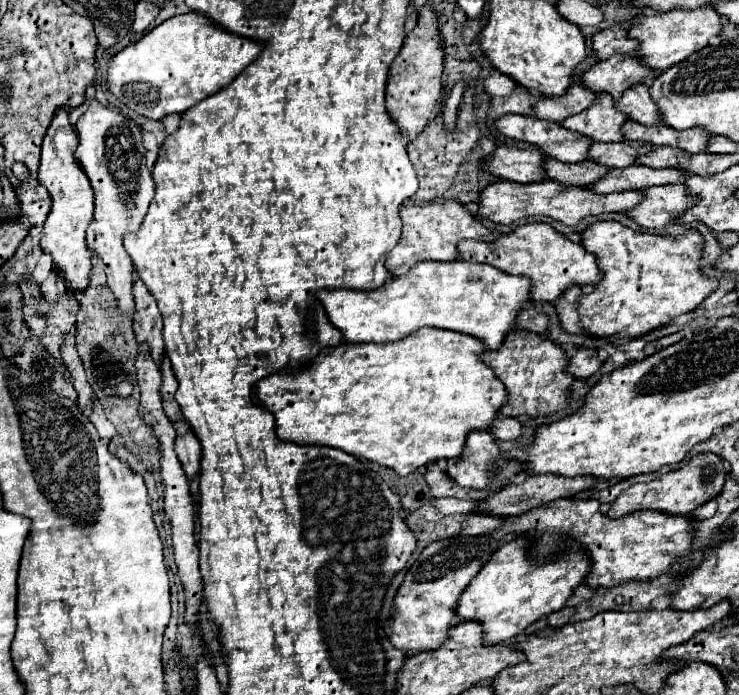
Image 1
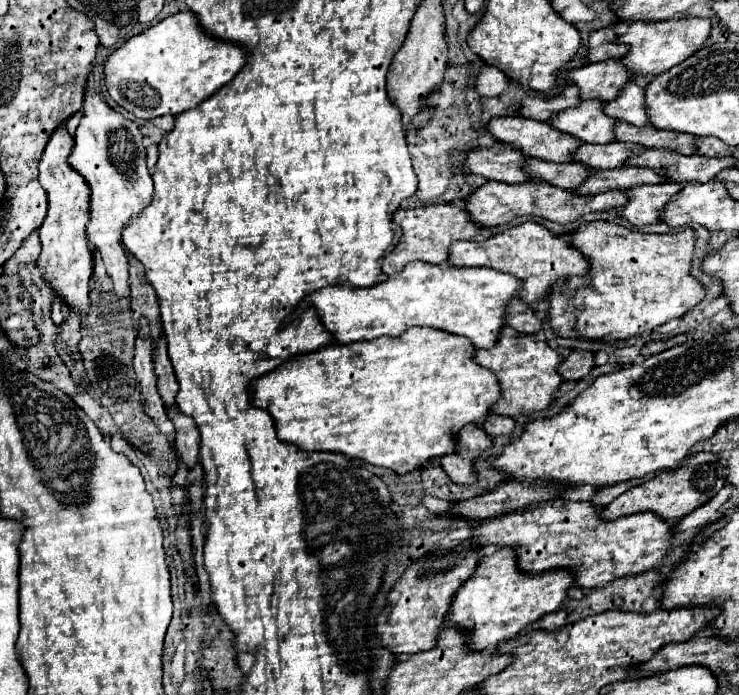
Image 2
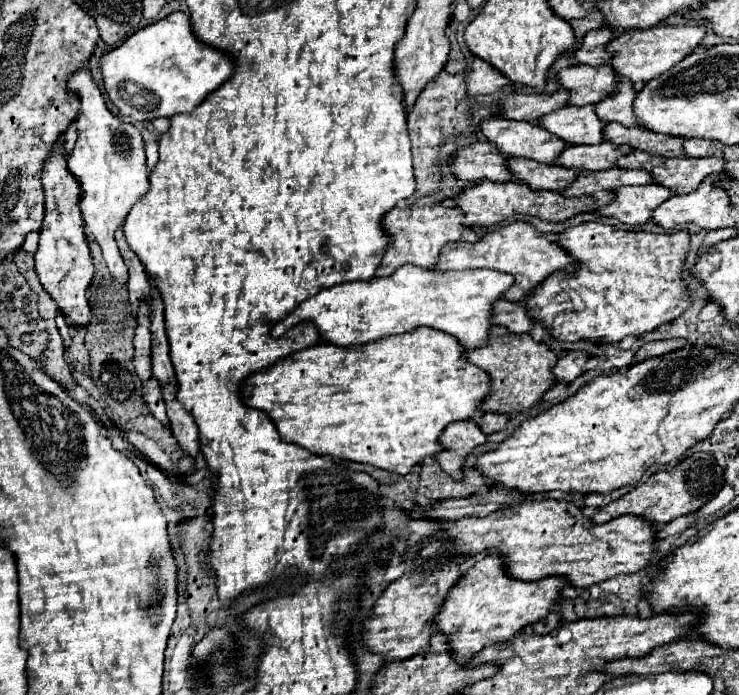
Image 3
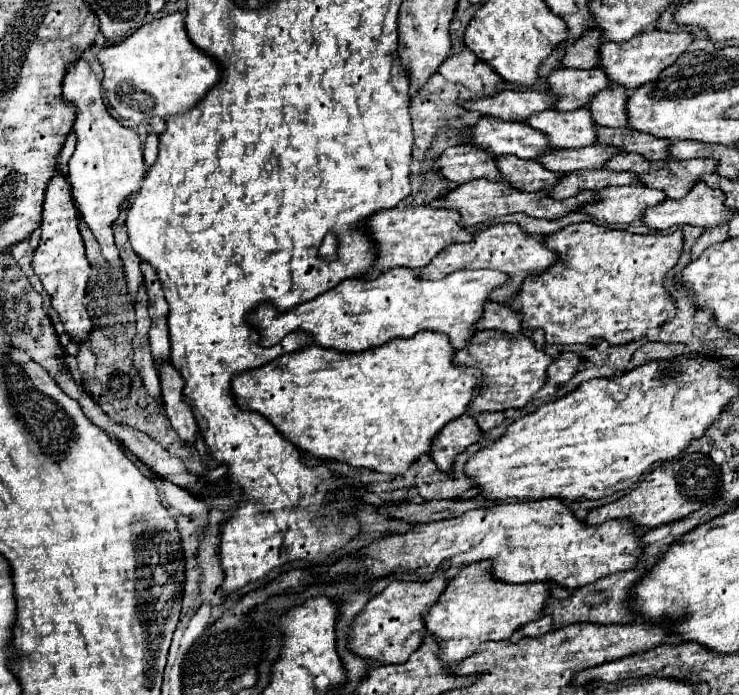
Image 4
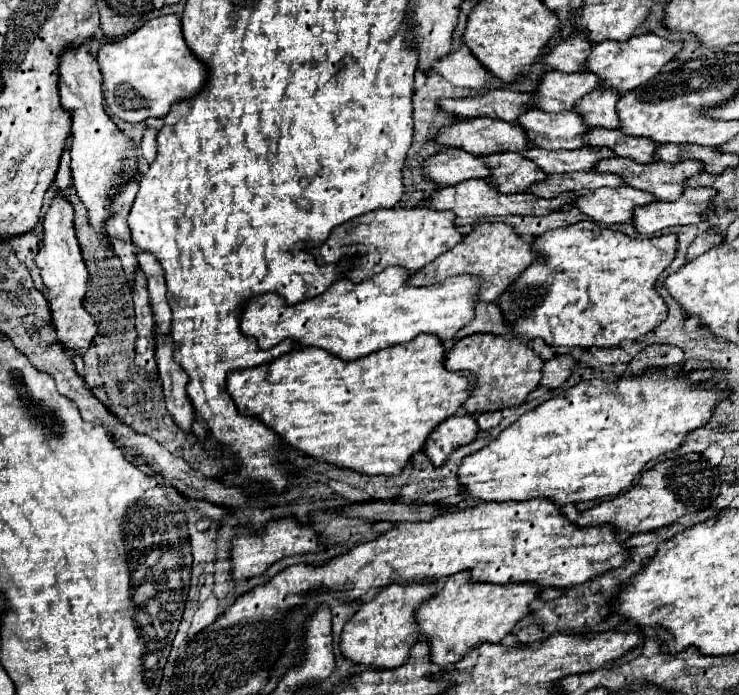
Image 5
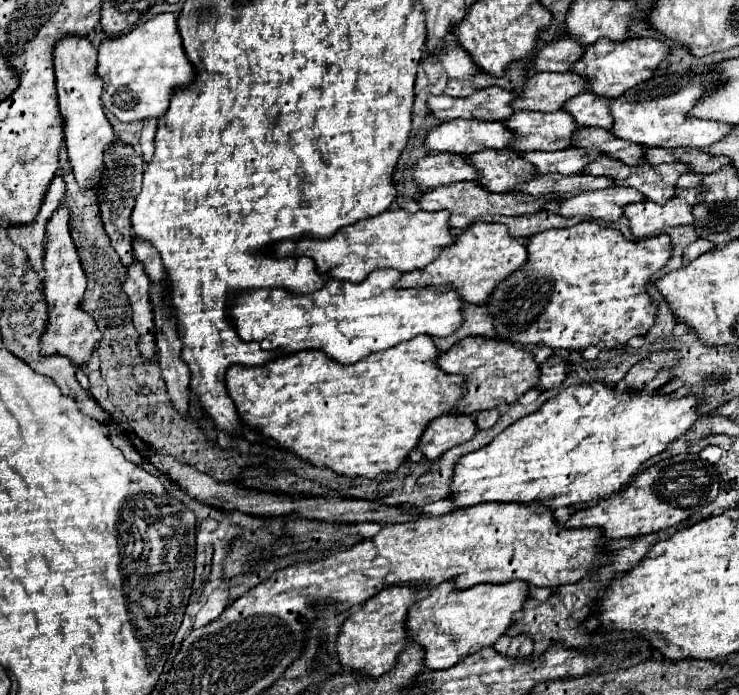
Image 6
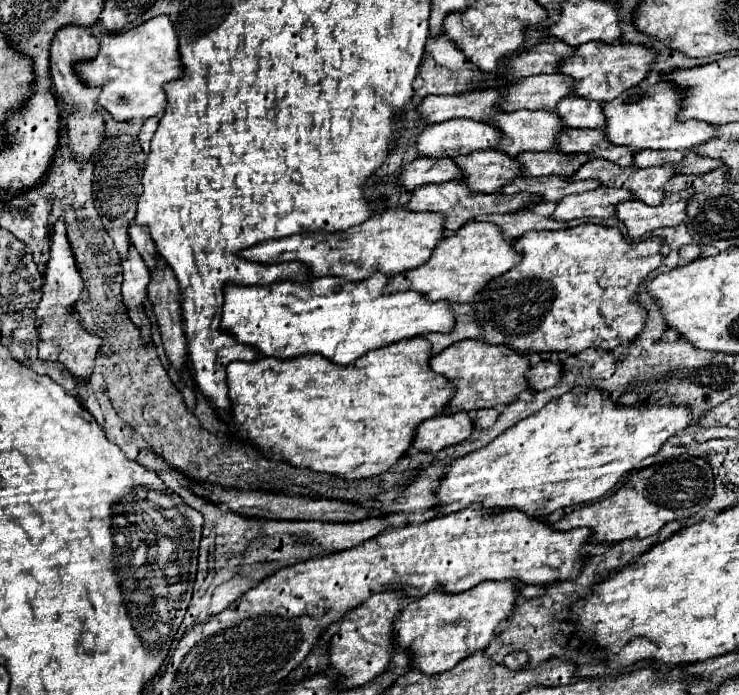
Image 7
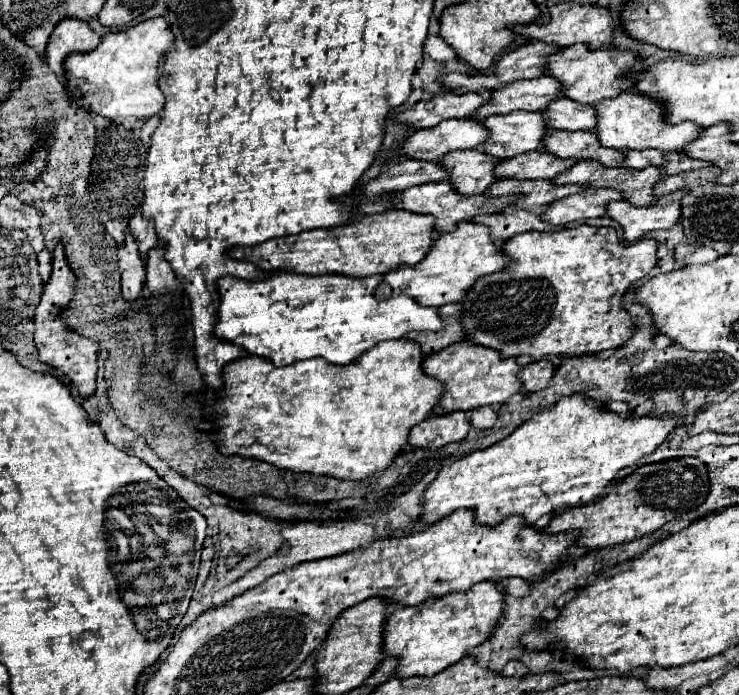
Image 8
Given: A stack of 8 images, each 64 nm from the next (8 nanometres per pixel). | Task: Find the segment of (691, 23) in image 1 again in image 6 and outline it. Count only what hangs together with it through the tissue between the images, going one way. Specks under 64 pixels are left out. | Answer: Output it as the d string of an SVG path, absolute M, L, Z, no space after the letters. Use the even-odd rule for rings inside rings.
M606 38L588 44L582 58L572 66L572 72L586 78L586 88L608 100L618 98L622 92L646 82L658 68L658 64L668 56L668 48L654 38L630 38L624 42L610 42Z

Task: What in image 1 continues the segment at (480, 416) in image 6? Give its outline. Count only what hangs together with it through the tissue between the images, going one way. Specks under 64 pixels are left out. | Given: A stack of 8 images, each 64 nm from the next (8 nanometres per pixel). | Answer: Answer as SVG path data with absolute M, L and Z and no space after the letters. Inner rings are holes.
M496 416L490 432L494 434L494 438L498 440L514 440L520 436L520 422L516 418L504 418L504 416Z

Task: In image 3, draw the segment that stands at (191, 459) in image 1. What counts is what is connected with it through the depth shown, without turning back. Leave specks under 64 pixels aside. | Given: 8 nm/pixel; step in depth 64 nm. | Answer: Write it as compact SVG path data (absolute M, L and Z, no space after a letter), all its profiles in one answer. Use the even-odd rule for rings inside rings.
M168 382L162 386L162 394L164 394L168 418L170 418L170 430L174 438L178 440L180 448L190 456L196 456L198 454L198 426L192 414L184 410L180 402L176 400L176 392L178 392L176 382Z

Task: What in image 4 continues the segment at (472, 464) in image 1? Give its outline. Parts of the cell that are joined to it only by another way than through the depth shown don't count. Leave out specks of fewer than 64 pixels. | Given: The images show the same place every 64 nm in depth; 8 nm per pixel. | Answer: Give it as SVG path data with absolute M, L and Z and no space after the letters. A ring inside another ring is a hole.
M462 414L454 420L450 420L432 440L430 446L430 458L442 472L452 470L454 458L466 450L470 444L478 442L482 436L482 430L478 428L476 420L470 414Z

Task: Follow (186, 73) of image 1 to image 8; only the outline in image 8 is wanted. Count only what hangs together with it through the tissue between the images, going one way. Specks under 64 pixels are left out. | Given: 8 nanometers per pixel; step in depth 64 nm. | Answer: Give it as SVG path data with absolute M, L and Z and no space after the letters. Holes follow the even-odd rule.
M150 18L146 22L140 22L132 28L120 30L120 32L108 32L102 36L102 42L96 50L90 52L70 52L64 60L64 72L66 72L66 90L68 100L72 100L72 106L82 108L86 112L96 112L108 120L124 120L124 118L140 118L146 120L162 110L162 94L158 88L158 60L160 56L172 48L172 32L168 22L160 18Z

